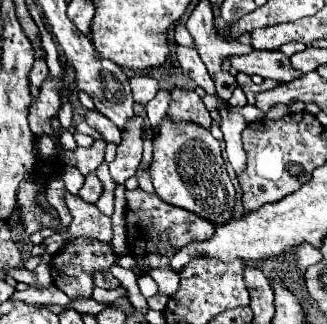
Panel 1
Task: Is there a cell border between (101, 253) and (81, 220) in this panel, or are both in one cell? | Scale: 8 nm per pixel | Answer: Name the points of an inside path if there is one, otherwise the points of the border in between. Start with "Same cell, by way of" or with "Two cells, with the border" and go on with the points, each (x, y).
Two cells, with the border (51, 257), (70, 238), (83, 237), (110, 243)

